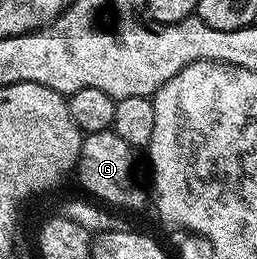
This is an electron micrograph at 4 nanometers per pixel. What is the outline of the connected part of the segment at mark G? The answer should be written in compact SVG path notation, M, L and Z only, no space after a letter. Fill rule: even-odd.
M113 131L88 132L84 135L83 145L79 151L77 177L88 197L102 202L107 206L121 208L139 208L148 203L149 192L143 189L143 180L139 177L139 160L136 149L129 146L129 142L117 138Z

